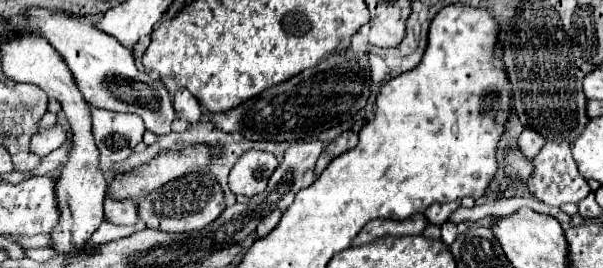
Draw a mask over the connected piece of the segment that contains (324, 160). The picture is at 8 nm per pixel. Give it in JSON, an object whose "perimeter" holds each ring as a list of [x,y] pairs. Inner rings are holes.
{"perimeter":[[[344,131],[342,135],[338,135],[338,139],[334,139],[332,143],[328,143],[328,147],[324,149],[324,153],[320,155],[320,159],[318,159],[318,163],[316,163],[316,169],[314,169],[316,177],[328,167],[328,163],[330,163],[334,157],[350,151],[352,147],[356,147],[356,143],[358,143],[358,135],[352,133],[352,131]]]}

